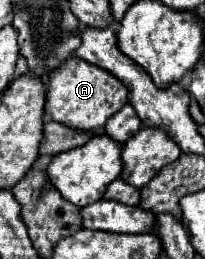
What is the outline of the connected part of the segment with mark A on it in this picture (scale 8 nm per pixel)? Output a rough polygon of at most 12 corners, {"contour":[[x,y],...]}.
{"contour":[[71,57],[51,73],[45,111],[95,131],[127,103],[127,87]]}

